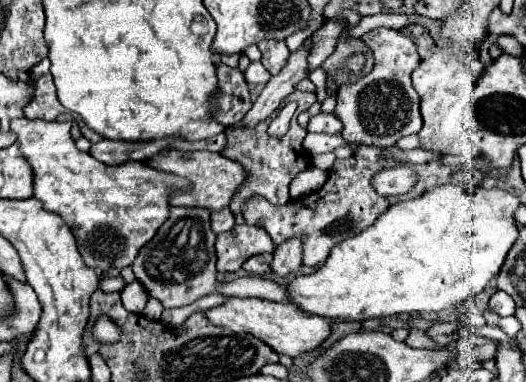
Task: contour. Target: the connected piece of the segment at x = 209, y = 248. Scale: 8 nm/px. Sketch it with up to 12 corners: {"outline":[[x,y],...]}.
{"outline":[[171,208],[133,262],[165,308],[205,294],[289,304],[271,278],[219,282],[211,212]]}

